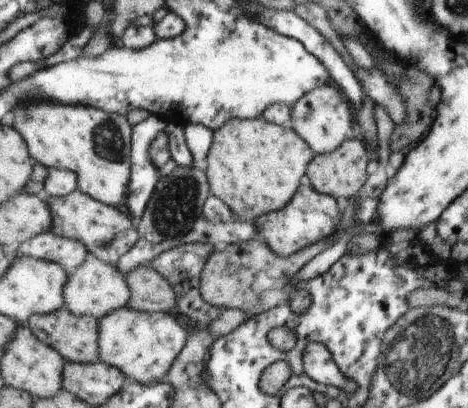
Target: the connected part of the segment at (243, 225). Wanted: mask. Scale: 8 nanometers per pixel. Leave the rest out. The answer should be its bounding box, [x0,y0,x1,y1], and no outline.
[116,160,257,276]

